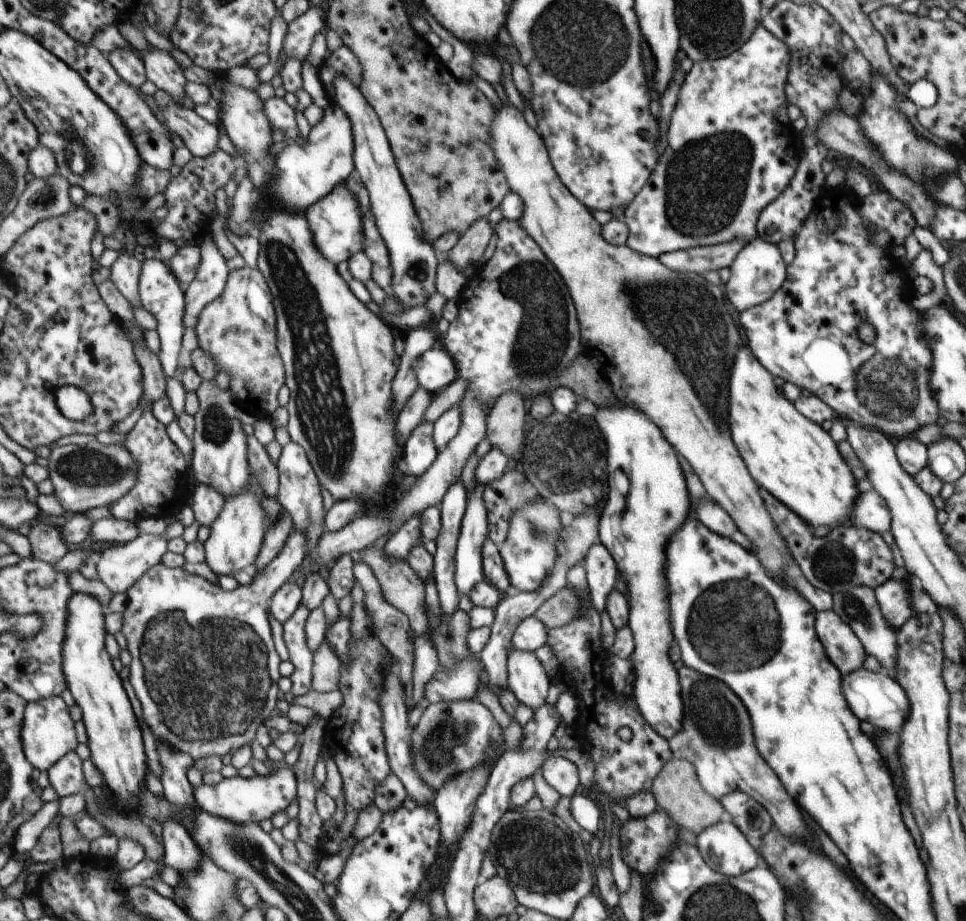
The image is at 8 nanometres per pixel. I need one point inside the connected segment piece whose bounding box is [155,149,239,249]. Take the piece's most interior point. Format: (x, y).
(191, 197)

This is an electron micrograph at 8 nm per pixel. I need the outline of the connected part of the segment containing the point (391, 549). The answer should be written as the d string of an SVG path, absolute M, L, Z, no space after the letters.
M416 514L412 518L408 518L394 535L389 538L388 542L384 546L384 554L390 556L390 558L398 558L402 562L408 563L408 554L412 550L414 544L422 541L422 536L420 536L420 522L421 514Z

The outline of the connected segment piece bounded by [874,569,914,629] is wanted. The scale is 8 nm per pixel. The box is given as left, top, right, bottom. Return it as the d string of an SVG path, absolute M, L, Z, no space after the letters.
M907 570L897 571L890 580L874 590L876 602L880 606L882 616L890 622L892 628L900 629L912 618L912 604L908 600L908 586L904 582Z

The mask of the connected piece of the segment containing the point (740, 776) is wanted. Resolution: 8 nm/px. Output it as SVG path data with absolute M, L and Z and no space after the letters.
M690 667L680 668L678 678L684 702L684 722L682 730L669 739L674 758L692 762L700 784L714 798L727 797L735 791L746 792L756 802L768 806L768 814L776 818L776 826L780 826L784 834L810 838L810 830L804 824L794 800L756 749L750 714L742 700L724 682L704 676Z

